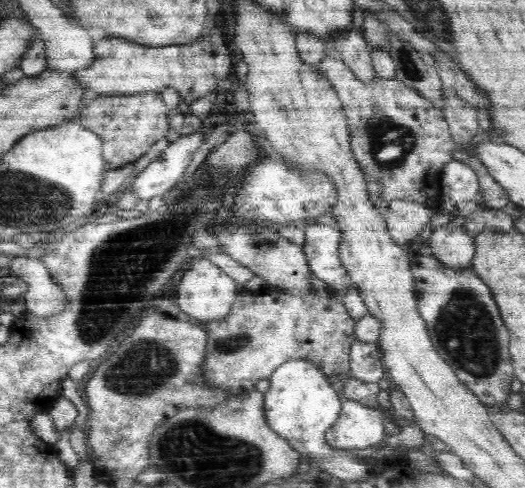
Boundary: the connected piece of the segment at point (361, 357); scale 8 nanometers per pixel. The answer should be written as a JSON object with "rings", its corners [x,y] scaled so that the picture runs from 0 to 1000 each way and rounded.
{"rings":[[[680,697],[670,707],[665,750],[672,775],[690,783],[720,783],[737,770],[737,758],[724,740],[722,707],[716,701]]]}

